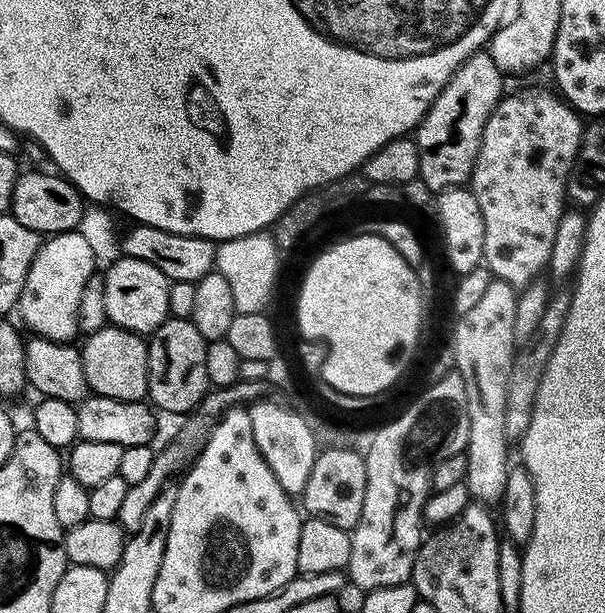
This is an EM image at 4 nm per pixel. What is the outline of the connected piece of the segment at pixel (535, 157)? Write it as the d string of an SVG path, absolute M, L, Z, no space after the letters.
M520 90L501 97L490 120L486 120L478 160L470 179L472 195L478 200L478 208L482 208L482 220L486 224L483 265L490 269L493 279L517 288L537 281L547 267L550 248L554 248L554 236L558 232L558 220L562 220L566 209L568 178L585 130L581 115L559 93L549 90Z

